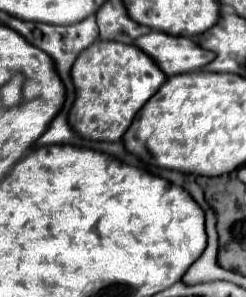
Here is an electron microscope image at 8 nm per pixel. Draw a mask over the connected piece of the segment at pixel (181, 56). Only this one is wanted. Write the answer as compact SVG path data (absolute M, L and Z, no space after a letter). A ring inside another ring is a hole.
M150 32L140 36L134 44L146 52L162 68L162 72L166 72L166 76L202 70L214 58L194 40L166 32Z

